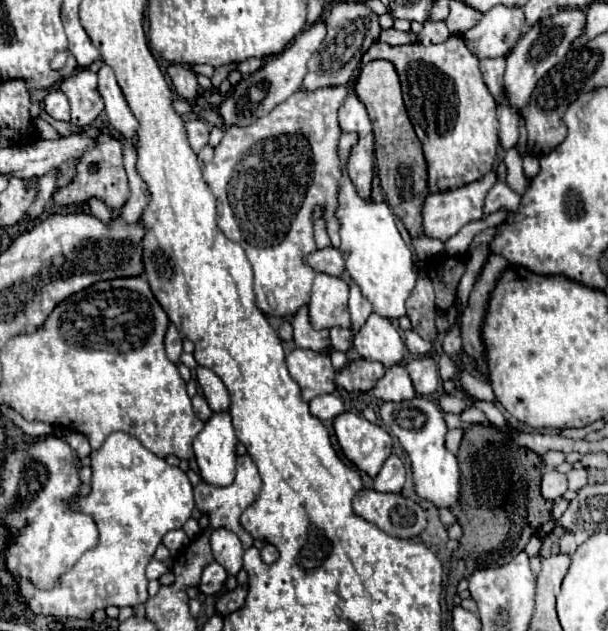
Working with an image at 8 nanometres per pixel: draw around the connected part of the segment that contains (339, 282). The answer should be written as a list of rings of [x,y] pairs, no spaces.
[[[316,273],[314,279],[314,297],[308,303],[310,321],[316,329],[330,329],[330,327],[350,327],[348,315],[348,283],[342,277],[332,277],[326,273]]]

